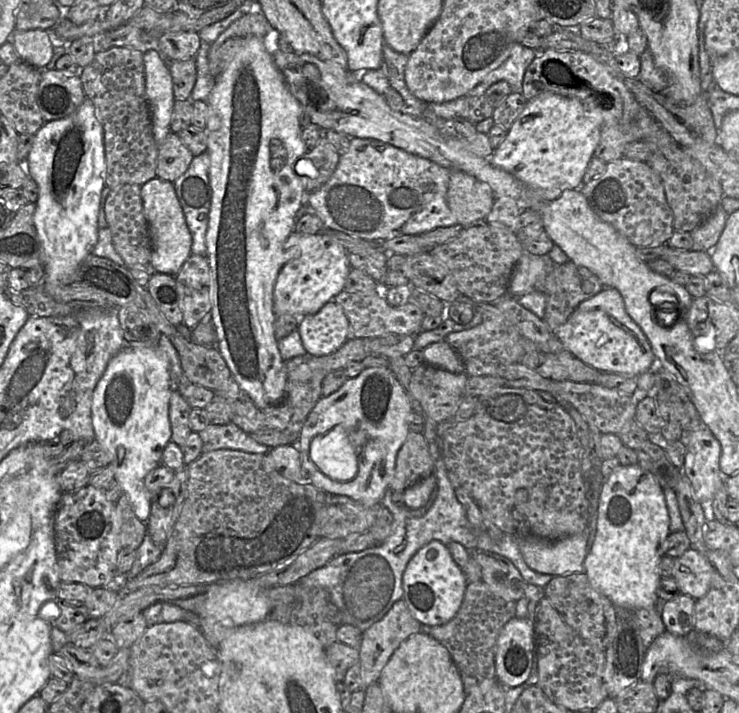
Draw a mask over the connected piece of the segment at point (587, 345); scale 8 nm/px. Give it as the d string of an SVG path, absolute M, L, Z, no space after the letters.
M604 288L579 304L554 335L574 357L600 372L638 377L659 363L645 334L626 312L623 297L615 288Z

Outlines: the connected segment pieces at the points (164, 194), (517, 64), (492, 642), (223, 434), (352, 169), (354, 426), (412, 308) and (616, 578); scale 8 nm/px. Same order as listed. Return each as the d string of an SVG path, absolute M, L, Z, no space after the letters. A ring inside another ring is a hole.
M155 177L141 186L141 197L152 245L150 271L176 276L192 254L192 236L174 183Z
M515 43L510 56L498 68L491 71L487 76L471 89L468 97L482 96L487 89L496 82L507 81L513 92L522 93L522 83L527 67L539 55L537 50Z
M484 582L466 586L462 604L447 623L422 626L421 631L439 641L449 652L462 679L464 692L485 680L496 679L495 653L499 634L505 624L516 616L516 601L508 601L493 592Z
M234 423L225 425L209 424L201 432L197 432L202 440L202 453L218 449L238 450L251 454L267 454L269 447L256 442Z
M352 137L347 152L340 156L330 179L306 196L296 213L295 223L305 214L310 204L325 227L364 240L386 240L400 235L419 235L437 227L453 226L458 224L458 221L447 204L449 180L450 170L435 162L376 139Z
M366 367L355 378L348 378L337 391L320 397L308 414L296 443L309 482L327 494L347 496L367 506L380 504L394 473L396 455L409 433L410 412L406 390L384 367Z
M343 289L334 297L334 300L342 307L349 320L350 337L374 338L391 334L416 335L421 331L424 313L417 305L408 302L392 307L386 302L386 299L378 294L376 289L373 292L348 292Z
M639 464L619 465L605 480L599 497L596 535L584 561L584 572L591 585L606 596L616 608L634 611L658 606L657 588L661 579L660 562L670 534L670 516L664 490L653 474Z

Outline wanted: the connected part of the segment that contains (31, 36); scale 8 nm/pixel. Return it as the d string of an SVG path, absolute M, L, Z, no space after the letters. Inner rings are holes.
M30 29L26 31L14 30L8 41L14 45L20 60L37 69L44 69L53 56L53 40L54 36L47 30Z

